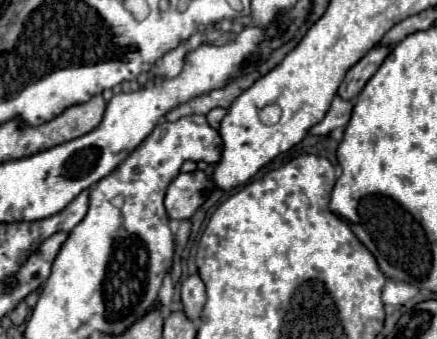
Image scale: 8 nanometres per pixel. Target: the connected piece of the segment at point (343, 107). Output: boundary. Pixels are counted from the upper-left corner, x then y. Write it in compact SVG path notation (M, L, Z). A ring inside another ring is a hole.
M335 97L331 101L331 107L329 107L327 115L323 117L323 121L313 125L309 129L309 133L311 135L329 135L329 131L333 131L335 127L345 127L349 123L351 111L353 111L353 103L351 101L343 101L343 99Z

